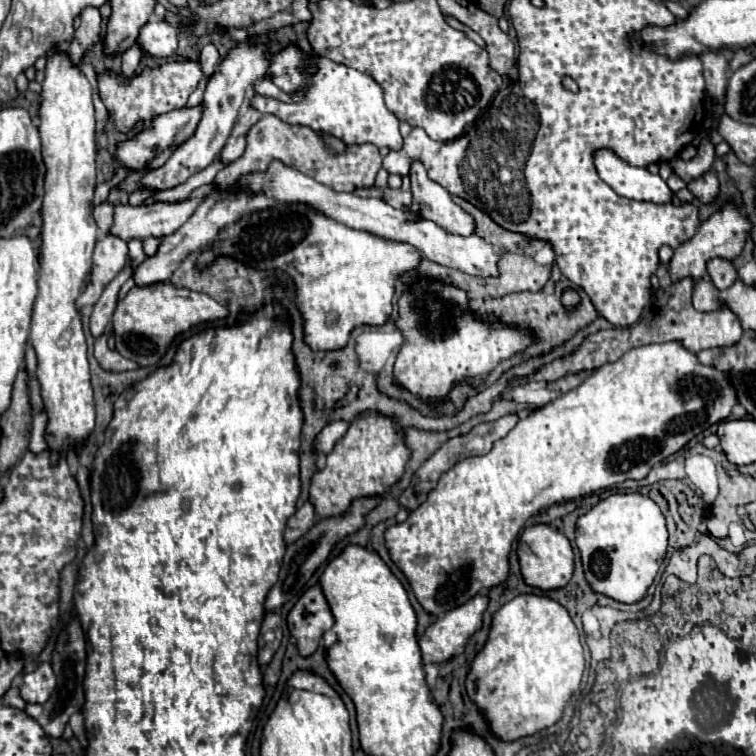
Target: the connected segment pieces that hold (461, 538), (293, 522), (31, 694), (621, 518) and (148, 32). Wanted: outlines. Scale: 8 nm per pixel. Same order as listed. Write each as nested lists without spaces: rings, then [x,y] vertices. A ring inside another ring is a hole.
[[[677,342],[633,348],[617,362],[597,368],[581,386],[521,418],[505,438],[493,444],[489,454],[461,460],[445,472],[427,500],[403,524],[395,524],[385,532],[389,556],[409,580],[425,612],[443,616],[483,588],[489,590],[505,582],[513,540],[531,516],[551,504],[611,488],[625,480],[645,478],[655,464],[681,450],[693,436],[711,424],[727,420],[735,404],[737,396],[725,374],[699,364],[695,354]]]
[[[305,500],[305,504],[287,520],[287,530],[285,530],[285,542],[291,544],[297,538],[301,538],[313,524],[315,524],[315,506],[311,500]]]
[[[43,662],[33,672],[23,674],[21,698],[25,702],[43,704],[49,698],[49,694],[51,694],[53,688],[55,688],[55,674],[51,670],[51,664]]]
[[[611,494],[577,520],[575,544],[581,552],[583,574],[593,592],[623,604],[647,596],[667,552],[667,528],[659,506],[641,494]]]
[[[167,20],[149,22],[141,28],[137,42],[155,58],[167,58],[177,50],[177,28],[167,24]]]

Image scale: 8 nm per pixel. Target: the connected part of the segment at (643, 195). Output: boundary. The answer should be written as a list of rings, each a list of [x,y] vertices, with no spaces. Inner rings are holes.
[[[597,148],[593,152],[593,162],[601,180],[607,182],[617,194],[629,200],[665,204],[673,196],[673,192],[669,190],[665,180],[661,180],[659,174],[651,174],[647,168],[627,164],[609,148]]]

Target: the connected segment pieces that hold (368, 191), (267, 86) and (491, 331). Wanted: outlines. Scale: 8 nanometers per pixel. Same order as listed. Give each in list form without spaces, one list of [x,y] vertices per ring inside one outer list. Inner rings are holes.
[[[404,176],[402,180],[405,180],[405,183],[403,183],[399,189],[372,186],[370,188],[356,189],[354,193],[361,197],[380,198],[396,209],[409,210],[412,203],[410,178],[408,176]]]
[[[263,78],[263,80],[255,86],[255,92],[257,92],[257,94],[263,94],[263,96],[271,96],[271,98],[285,100],[285,102],[289,102],[289,100],[301,100],[301,94],[293,94],[293,96],[289,96],[289,94],[285,94],[283,90],[279,90],[269,78]]]
[[[415,282],[399,300],[399,320],[395,326],[405,334],[407,342],[403,344],[401,352],[395,360],[395,382],[411,390],[413,394],[425,398],[425,400],[439,400],[443,398],[451,386],[459,380],[467,380],[471,384],[483,384],[483,380],[489,376],[489,372],[505,358],[513,356],[515,352],[523,350],[529,344],[529,334],[517,328],[507,328],[503,324],[483,324],[475,318],[473,312],[467,308],[467,296],[463,290],[455,286],[447,286],[441,282]]]

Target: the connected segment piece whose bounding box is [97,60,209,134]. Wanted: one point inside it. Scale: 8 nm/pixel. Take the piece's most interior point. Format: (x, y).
(156, 90)

